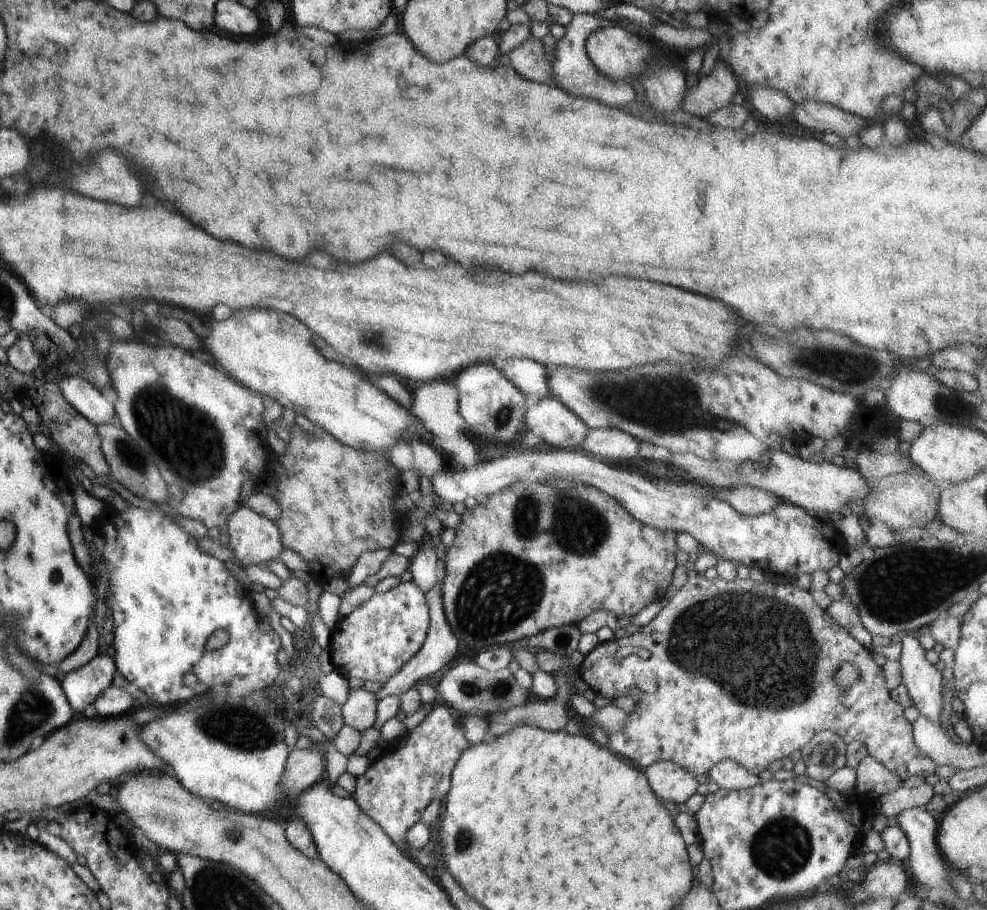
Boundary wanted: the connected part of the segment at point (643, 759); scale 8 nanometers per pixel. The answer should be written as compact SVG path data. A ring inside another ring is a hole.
M688 571L687 575L688 581L686 584L674 594L674 597L668 604L664 605L663 609L648 624L643 626L640 632L614 638L608 642L599 642L590 653L585 655L582 664L578 668L581 679L597 695L610 698L613 701L618 696L624 695L636 696L638 699L637 710L628 714L629 722L626 728L620 733L609 735L607 748L620 757L624 756L629 762L636 764L642 770L658 761L672 761L678 763L684 770L687 770L696 778L707 775L721 760L728 759L737 762L748 772L758 775L763 770L766 770L774 760L784 761L795 750L801 750L816 733L830 731L842 737L846 744L850 744L854 740L860 740L866 746L868 755L880 762L880 764L883 764L890 772L899 776L902 781L913 776L921 776L925 779L927 776L934 774L935 764L925 754L922 754L920 749L914 744L913 724L904 717L902 706L890 696L885 685L885 676L881 667L874 661L870 649L860 644L858 640L853 639L852 635L838 625L827 611L821 610L808 590L800 589L792 584L776 584L770 580L766 583L754 582L751 579L736 579L734 582L724 582L720 578L711 581L706 579L704 574L695 571ZM620 646L646 648L650 652L650 657L648 660L643 660L637 656L630 656L630 658L626 659L626 664L629 664L628 670L610 670L609 666L612 666L612 661L616 660L616 650ZM846 661L858 667L859 677L853 688L850 687L845 691L834 682L833 672L835 668L838 668ZM636 676L652 677L658 685L658 690L654 694L640 692L638 686L636 686Z

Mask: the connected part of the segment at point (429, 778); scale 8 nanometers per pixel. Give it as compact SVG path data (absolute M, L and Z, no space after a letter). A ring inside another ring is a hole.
M435 704L423 721L406 735L407 741L402 747L384 748L383 754L374 761L366 772L357 777L355 791L357 805L382 827L388 838L399 848L407 842L407 832L419 820L424 809L434 798L442 798L451 787L451 774L460 755L471 745L467 741L460 722L461 716L450 707Z

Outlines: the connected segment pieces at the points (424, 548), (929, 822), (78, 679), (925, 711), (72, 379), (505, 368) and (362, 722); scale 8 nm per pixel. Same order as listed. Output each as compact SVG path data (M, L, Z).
M432 543L419 544L416 556L410 558L411 581L424 593L428 594L441 579L441 563L436 559Z
M925 808L906 809L896 815L895 820L900 830L904 832L910 845L909 860L914 876L930 888L946 888L951 886L952 866L941 855L936 844L938 820L935 820Z
M98 653L88 664L66 673L60 680L67 701L74 712L84 712L106 688L113 684L116 657Z
M917 634L904 635L900 642L901 655L897 661L901 664L902 682L907 688L910 703L918 708L920 715L941 726L945 688L942 673L926 660L926 651L920 646Z
M66 373L65 377L58 381L57 384L62 391L62 396L94 426L116 422L115 410L111 398L98 391L91 382L88 382L75 373Z
M511 358L499 363L501 373L526 396L540 394L550 397L549 379L545 374L545 366L529 358Z
M364 689L354 691L341 706L343 721L359 731L370 728L376 722L376 706L378 700L374 693Z

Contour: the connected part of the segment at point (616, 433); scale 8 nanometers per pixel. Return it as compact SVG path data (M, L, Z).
M600 427L588 429L580 450L606 458L610 464L620 460L634 460L639 456L639 440L618 429Z

